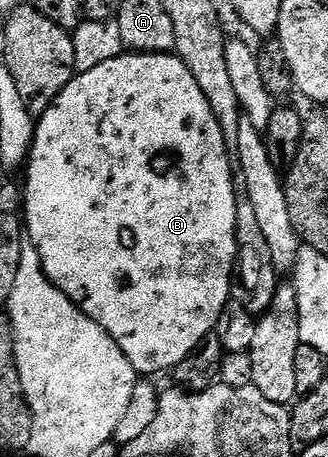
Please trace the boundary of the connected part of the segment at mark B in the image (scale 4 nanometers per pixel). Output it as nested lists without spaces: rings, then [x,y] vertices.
[[[126,52],[126,53],[123,53],[123,54],[121,54],[121,55],[120,55],[120,56],[119,56],[119,57],[118,57],[118,58],[116,58],[116,59],[115,59],[115,60],[107,60],[107,64],[99,64],[99,68],[91,68],[91,72],[83,72],[83,73],[82,73],[82,74],[77,74],[77,75],[76,75],[76,76],[74,76],[74,77],[73,77],[73,78],[72,78],[72,79],[71,79],[71,80],[70,80],[70,82],[69,82],[69,83],[68,83],[68,84],[67,84],[67,88],[63,88],[63,92],[62,92],[62,93],[61,93],[61,94],[60,94],[60,96],[58,96],[58,98],[57,98],[57,99],[55,99],[55,101],[54,101],[54,102],[53,102],[53,104],[52,104],[52,106],[50,106],[50,107],[48,107],[48,109],[46,109],[46,110],[45,110],[45,111],[44,111],[44,113],[42,113],[42,114],[45,114],[45,115],[43,115],[43,116],[42,116],[42,118],[39,118],[39,121],[38,121],[38,122],[37,122],[37,123],[36,123],[36,126],[35,126],[35,133],[34,133],[34,135],[33,135],[33,144],[32,144],[32,147],[31,147],[31,149],[30,149],[30,151],[29,151],[29,156],[28,156],[28,159],[27,159],[27,169],[26,169],[26,170],[25,170],[25,171],[24,171],[24,174],[25,174],[25,173],[26,173],[26,174],[25,174],[25,186],[24,186],[24,182],[23,182],[23,230],[24,230],[24,233],[25,233],[25,234],[26,234],[26,235],[27,235],[27,238],[28,238],[28,241],[31,241],[31,242],[33,242],[33,243],[34,243],[34,244],[35,244],[35,248],[36,248],[36,249],[37,249],[37,251],[38,251],[38,252],[39,252],[39,260],[40,260],[40,261],[41,261],[41,263],[42,263],[42,264],[43,264],[43,272],[44,272],[44,273],[45,273],[45,274],[46,274],[46,275],[47,275],[47,276],[48,276],[48,278],[49,278],[49,279],[50,279],[50,280],[51,280],[51,284],[55,284],[55,288],[59,288],[59,292],[63,292],[63,293],[64,293],[64,294],[65,294],[65,295],[67,295],[67,296],[68,296],[68,297],[69,297],[69,298],[70,298],[70,299],[71,299],[71,301],[73,301],[73,302],[74,302],[74,304],[75,304],[75,305],[77,305],[77,306],[78,306],[78,307],[79,307],[79,308],[80,308],[80,309],[81,309],[81,310],[82,310],[82,312],[84,312],[84,314],[85,314],[85,315],[86,315],[86,316],[87,316],[87,317],[88,317],[88,318],[90,318],[90,319],[91,319],[91,320],[95,320],[95,324],[99,324],[99,325],[100,325],[100,326],[101,326],[101,327],[103,327],[103,328],[104,328],[104,330],[105,330],[105,331],[106,331],[106,332],[108,332],[108,333],[109,333],[109,335],[110,335],[110,336],[111,336],[111,340],[115,340],[115,344],[119,344],[119,348],[120,348],[120,349],[121,349],[121,351],[122,351],[122,352],[123,352],[123,356],[127,356],[127,360],[131,360],[131,364],[132,364],[132,365],[133,365],[133,367],[135,367],[135,369],[137,369],[137,373],[138,373],[138,375],[141,375],[141,376],[153,376],[153,375],[149,375],[149,374],[161,374],[161,373],[163,373],[163,372],[164,372],[164,370],[165,370],[165,373],[166,373],[166,372],[171,372],[171,371],[172,371],[172,370],[174,370],[174,369],[175,369],[175,368],[176,368],[176,366],[178,366],[178,364],[180,364],[180,363],[181,363],[181,362],[182,362],[182,361],[183,361],[183,360],[187,360],[187,356],[188,356],[188,355],[189,355],[189,353],[191,353],[191,351],[192,351],[192,350],[193,350],[193,349],[195,349],[195,347],[196,347],[196,346],[197,346],[197,345],[199,345],[199,344],[200,344],[200,342],[202,342],[202,340],[204,340],[204,338],[206,338],[206,336],[208,336],[208,335],[209,335],[209,334],[211,334],[211,333],[214,333],[214,331],[216,331],[216,328],[217,328],[217,321],[218,321],[218,320],[219,320],[219,316],[220,316],[220,315],[221,315],[221,313],[222,313],[222,312],[223,312],[223,308],[224,308],[224,307],[225,307],[225,306],[226,306],[226,305],[227,305],[227,304],[228,304],[228,303],[229,303],[229,302],[230,302],[230,301],[231,301],[231,294],[229,294],[229,289],[231,289],[231,288],[232,288],[232,286],[233,286],[233,289],[234,289],[234,286],[235,286],[235,267],[236,267],[236,265],[237,265],[237,207],[238,207],[238,205],[239,205],[239,199],[237,199],[237,186],[236,186],[236,184],[235,184],[235,183],[233,183],[233,168],[234,168],[234,172],[235,172],[235,162],[234,162],[234,159],[233,159],[233,162],[232,162],[232,160],[231,160],[231,159],[229,159],[229,148],[230,148],[230,152],[231,152],[231,146],[230,146],[230,143],[229,143],[229,146],[228,146],[228,144],[227,144],[227,143],[225,143],[225,130],[224,130],[224,128],[223,128],[223,127],[221,127],[221,122],[222,122],[222,119],[221,119],[221,118],[220,118],[220,117],[219,117],[219,116],[218,116],[218,115],[217,115],[217,113],[216,113],[216,112],[215,112],[215,111],[213,111],[213,105],[211,105],[211,104],[210,104],[210,103],[209,103],[209,95],[208,95],[208,94],[205,94],[205,93],[203,93],[203,91],[202,91],[202,90],[201,90],[201,89],[200,89],[200,88],[199,88],[199,84],[195,84],[195,76],[191,76],[191,72],[190,72],[190,71],[189,71],[189,69],[188,69],[188,68],[187,68],[187,64],[186,64],[186,63],[185,63],[185,61],[183,61],[183,59],[182,59],[182,58],[179,58],[179,57],[177,57],[177,55],[176,55],[176,53],[171,53],[171,54],[138,54],[138,53],[136,53],[136,52]]]

